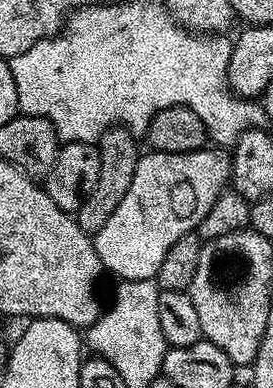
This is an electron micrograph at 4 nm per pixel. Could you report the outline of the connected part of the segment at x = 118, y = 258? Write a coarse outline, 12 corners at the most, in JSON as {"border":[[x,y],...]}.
{"border":[[144,153],[93,235],[100,267],[154,279],[228,189],[231,154]]}

